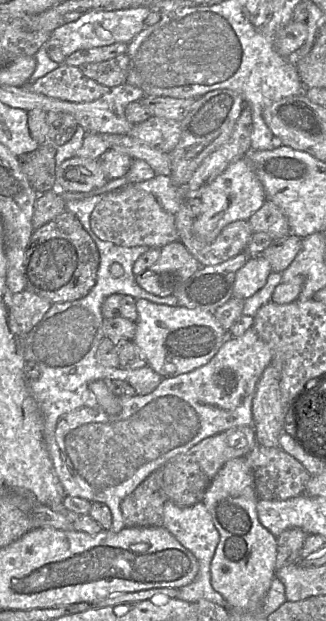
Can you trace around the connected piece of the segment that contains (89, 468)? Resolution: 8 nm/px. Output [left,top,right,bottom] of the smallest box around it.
[22,195,272,532]

